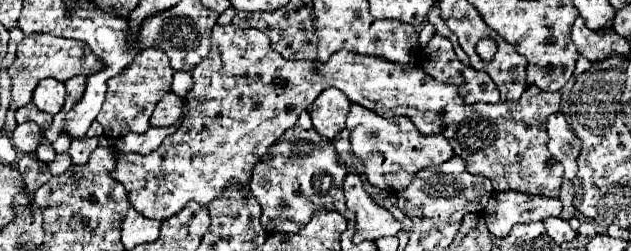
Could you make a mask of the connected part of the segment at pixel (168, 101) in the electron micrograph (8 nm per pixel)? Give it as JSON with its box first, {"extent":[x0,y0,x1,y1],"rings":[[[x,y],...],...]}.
{"extent":[151,92,183,126],"rings":[[[167,92],[151,116],[151,126],[171,126],[181,118],[181,112],[183,100],[177,98],[173,92]]]}

